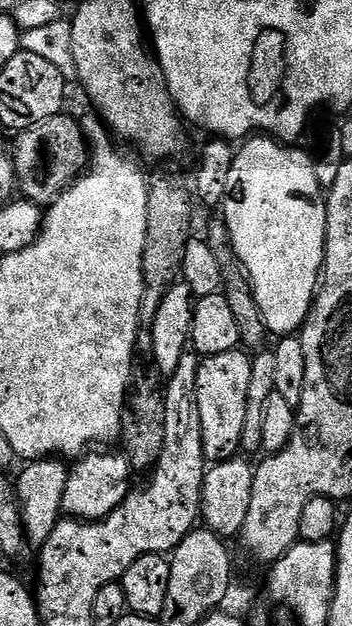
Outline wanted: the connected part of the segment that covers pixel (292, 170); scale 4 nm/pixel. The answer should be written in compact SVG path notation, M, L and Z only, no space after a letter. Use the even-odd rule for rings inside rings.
M251 136L241 143L240 149L232 160L232 172L228 172L228 192L224 192L224 200L220 207L221 221L226 224L230 233L230 242L235 248L235 254L243 262L243 268L250 278L251 288L254 289L256 304L262 313L263 324L271 335L294 336L301 331L314 306L314 295L318 292L318 284L322 277L322 261L326 255L326 200L324 189L317 182L315 159L306 155L302 150L293 150L290 144L283 144L273 136Z

